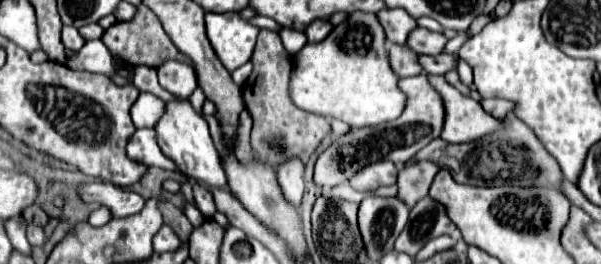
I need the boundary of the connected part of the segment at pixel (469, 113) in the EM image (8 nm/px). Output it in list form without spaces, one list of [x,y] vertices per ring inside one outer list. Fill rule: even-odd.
[[[429,76],[429,82],[443,96],[445,104],[445,126],[441,138],[449,144],[465,144],[473,140],[481,140],[501,128],[501,120],[495,120],[487,114],[479,102],[473,98],[465,98],[451,84],[445,82],[443,76]]]

